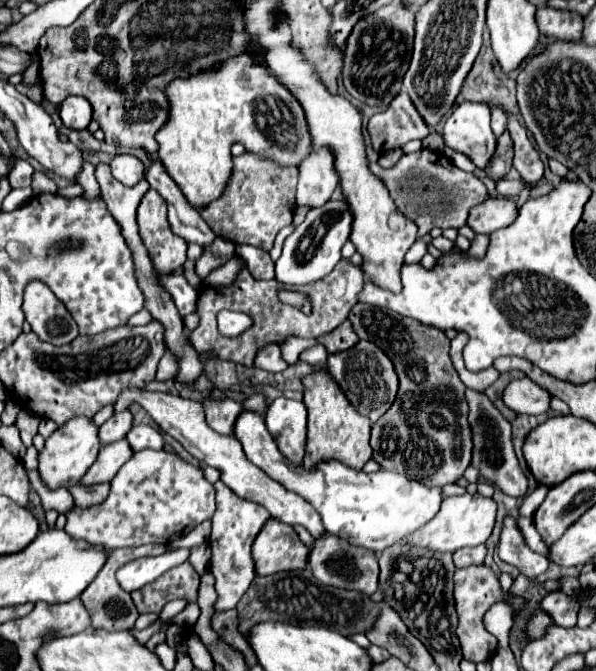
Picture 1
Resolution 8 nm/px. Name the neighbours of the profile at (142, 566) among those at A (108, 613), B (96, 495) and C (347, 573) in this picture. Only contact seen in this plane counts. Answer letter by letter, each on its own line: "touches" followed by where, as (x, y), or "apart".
A: touches (131, 561)
B: apart
C: apart

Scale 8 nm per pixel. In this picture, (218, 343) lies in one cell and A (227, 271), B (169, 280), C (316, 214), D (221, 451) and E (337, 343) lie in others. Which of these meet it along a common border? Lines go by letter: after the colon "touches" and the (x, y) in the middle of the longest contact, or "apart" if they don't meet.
A: touches (227, 282)
B: touches (195, 299)
C: touches (309, 283)
D: apart
E: touches (333, 330)

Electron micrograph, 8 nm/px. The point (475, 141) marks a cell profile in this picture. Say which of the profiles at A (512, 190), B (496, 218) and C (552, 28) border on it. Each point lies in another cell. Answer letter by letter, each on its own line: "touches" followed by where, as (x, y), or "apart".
A: apart
B: apart
C: apart

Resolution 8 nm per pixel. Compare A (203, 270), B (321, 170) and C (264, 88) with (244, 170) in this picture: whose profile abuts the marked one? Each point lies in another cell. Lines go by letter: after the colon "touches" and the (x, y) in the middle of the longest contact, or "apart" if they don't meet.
A: touches (226, 239)
B: touches (296, 186)
C: touches (271, 160)

